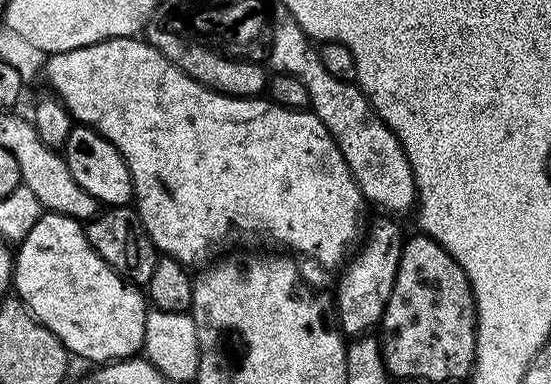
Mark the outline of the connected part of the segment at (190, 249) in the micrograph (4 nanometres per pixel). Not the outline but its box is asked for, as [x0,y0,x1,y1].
[47,36,366,268]

